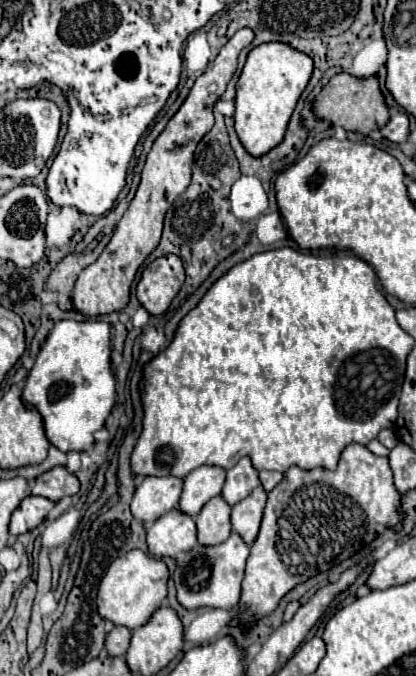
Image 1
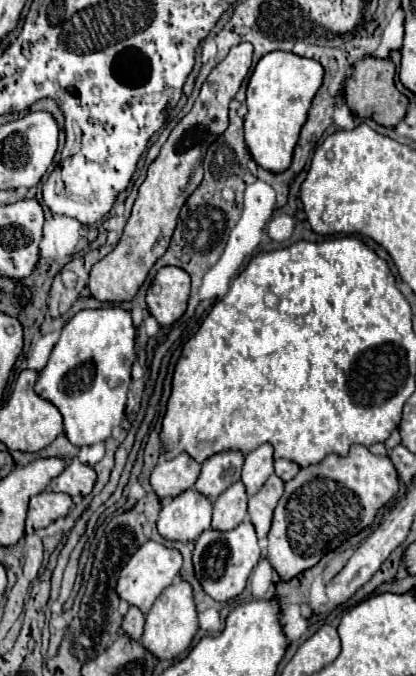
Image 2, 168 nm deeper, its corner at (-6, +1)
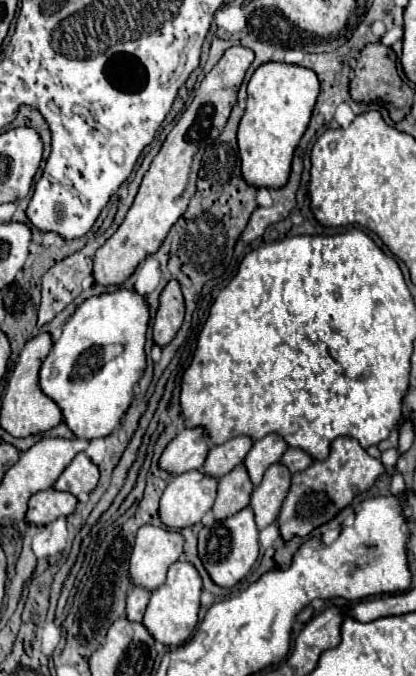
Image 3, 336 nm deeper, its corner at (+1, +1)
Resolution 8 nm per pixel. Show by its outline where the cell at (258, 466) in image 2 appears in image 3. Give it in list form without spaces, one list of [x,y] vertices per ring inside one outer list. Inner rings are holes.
[[[269,433],[263,439],[257,439],[251,451],[245,457],[245,467],[249,471],[249,477],[253,485],[259,485],[263,479],[263,473],[267,471],[269,465],[281,461],[283,453],[287,451],[289,445],[285,445],[285,439],[277,433]]]

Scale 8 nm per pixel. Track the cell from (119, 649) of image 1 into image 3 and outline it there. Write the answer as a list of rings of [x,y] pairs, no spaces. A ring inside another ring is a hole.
[[[133,587],[127,595],[127,619],[129,621],[141,621],[143,613],[147,609],[151,593],[145,587]]]

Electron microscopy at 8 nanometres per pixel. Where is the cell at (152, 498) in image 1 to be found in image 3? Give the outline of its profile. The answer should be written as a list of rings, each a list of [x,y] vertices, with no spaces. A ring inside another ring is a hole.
[[[183,429],[163,451],[161,467],[169,473],[185,473],[191,469],[201,469],[205,457],[211,449],[209,435],[205,429]]]

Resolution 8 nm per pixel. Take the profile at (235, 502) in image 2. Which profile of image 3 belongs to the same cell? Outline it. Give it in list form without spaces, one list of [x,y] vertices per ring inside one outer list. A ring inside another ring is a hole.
[[[243,463],[237,465],[233,471],[229,471],[227,475],[219,477],[219,491],[213,505],[215,519],[221,521],[245,509],[249,505],[251,493],[253,493],[253,483],[249,481],[249,475]]]

